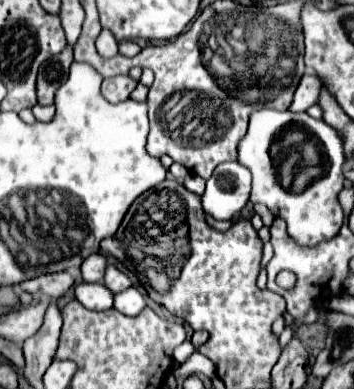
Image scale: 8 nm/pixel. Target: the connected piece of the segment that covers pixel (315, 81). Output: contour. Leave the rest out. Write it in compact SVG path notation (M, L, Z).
M305 72L305 76L301 78L301 82L299 82L297 90L295 90L295 96L293 96L293 102L291 102L289 110L293 110L293 112L307 112L309 106L317 104L319 90L321 90L319 76L311 74L311 72Z

